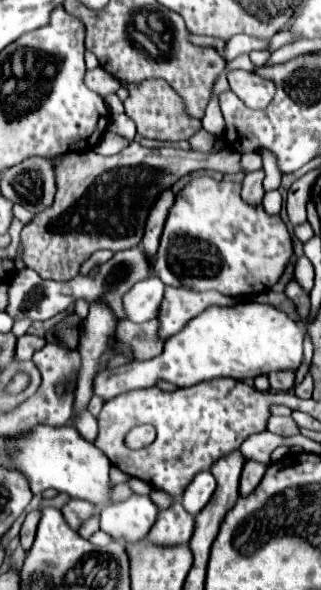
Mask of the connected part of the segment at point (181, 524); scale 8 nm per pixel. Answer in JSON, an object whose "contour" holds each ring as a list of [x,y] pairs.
{"contour":[[[176,502],[174,506],[158,514],[158,520],[148,532],[146,542],[152,542],[156,546],[180,546],[188,544],[192,532],[194,532],[194,516],[188,514],[180,502]]]}

